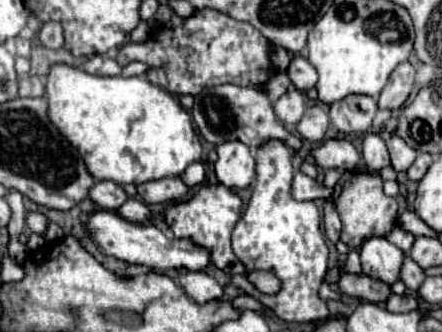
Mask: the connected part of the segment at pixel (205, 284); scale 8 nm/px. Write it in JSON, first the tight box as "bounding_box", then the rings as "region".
{"bounding_box":[180,269,224,305],"region":[[[180,269],[180,283],[186,291],[186,295],[198,303],[198,305],[204,305],[208,301],[214,301],[214,299],[220,299],[224,295],[224,289],[222,285],[210,277],[208,273],[204,271],[188,271],[188,269]]]}

